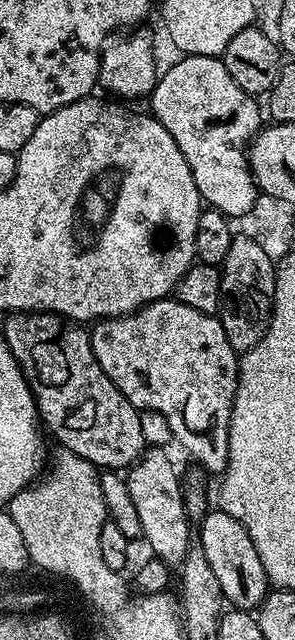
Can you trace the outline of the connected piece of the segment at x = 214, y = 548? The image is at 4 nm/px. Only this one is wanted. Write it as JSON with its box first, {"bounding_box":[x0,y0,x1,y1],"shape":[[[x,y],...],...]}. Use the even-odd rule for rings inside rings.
{"bounding_box":[197,509,269,612],"shape":[[[211,509],[198,527],[197,545],[205,553],[213,574],[217,576],[217,582],[221,584],[224,600],[232,608],[254,612],[263,604],[269,584],[265,565],[261,565],[261,557],[257,557],[257,548],[253,545],[253,540],[249,538],[249,533],[245,533],[245,525],[241,525],[237,517],[229,517],[229,513]]]}

